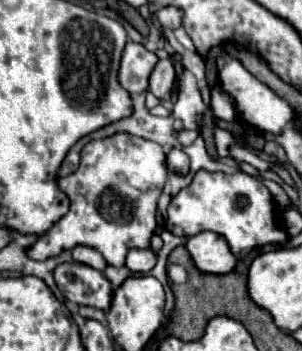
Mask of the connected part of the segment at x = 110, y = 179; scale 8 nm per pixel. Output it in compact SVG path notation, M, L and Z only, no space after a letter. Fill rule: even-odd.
M116 133L106 139L90 141L82 149L82 161L80 161L78 171L72 175L66 175L58 181L60 189L72 201L70 211L36 241L36 245L28 251L28 255L32 259L44 261L44 259L56 257L62 251L72 249L76 245L88 245L88 247L98 249L104 255L108 265L114 265L114 267L124 265L126 251L136 249L136 247L138 249L150 247L150 237L156 229L156 203L158 203L158 197L160 197L162 187L168 177L164 161L166 161L166 155L158 143L152 143L148 139L140 139L140 137L134 137L128 133Z

